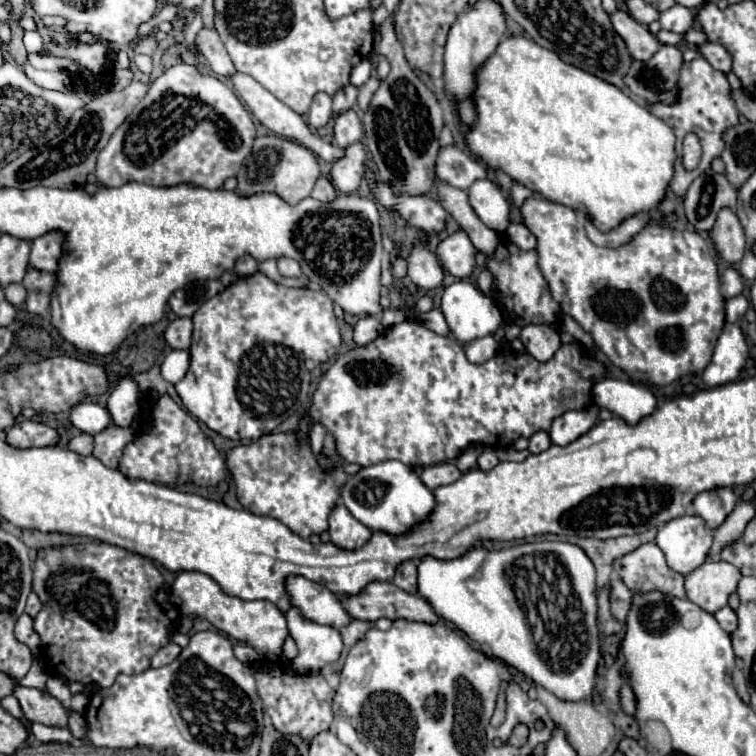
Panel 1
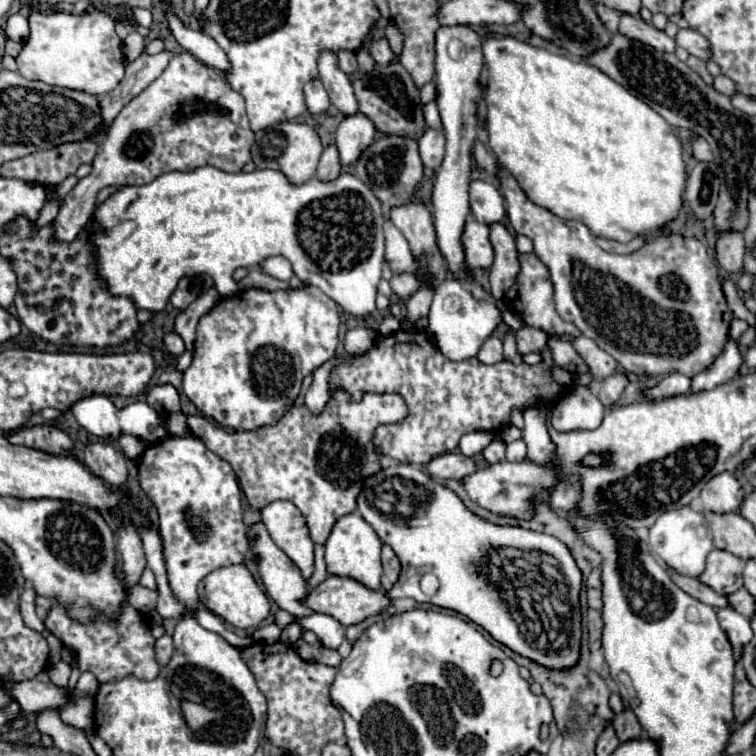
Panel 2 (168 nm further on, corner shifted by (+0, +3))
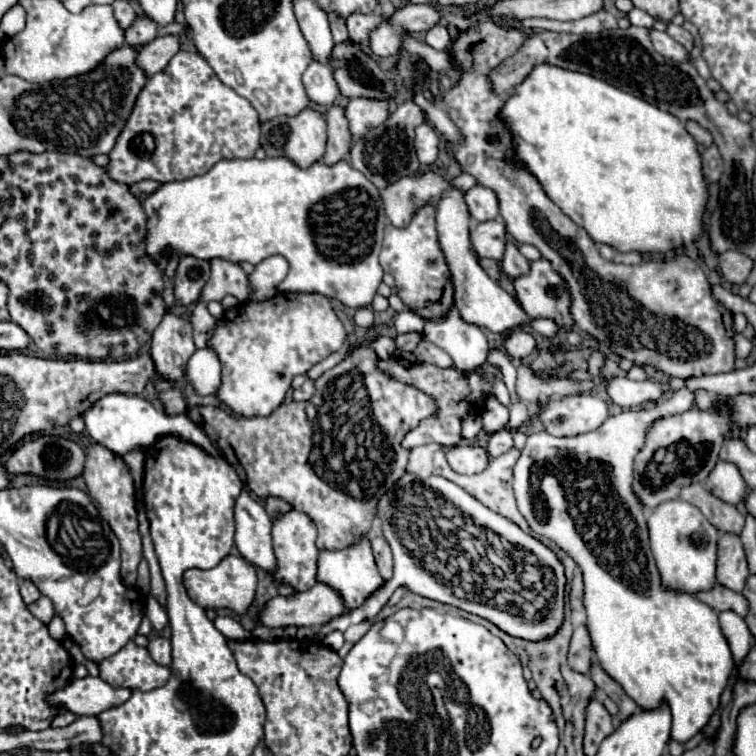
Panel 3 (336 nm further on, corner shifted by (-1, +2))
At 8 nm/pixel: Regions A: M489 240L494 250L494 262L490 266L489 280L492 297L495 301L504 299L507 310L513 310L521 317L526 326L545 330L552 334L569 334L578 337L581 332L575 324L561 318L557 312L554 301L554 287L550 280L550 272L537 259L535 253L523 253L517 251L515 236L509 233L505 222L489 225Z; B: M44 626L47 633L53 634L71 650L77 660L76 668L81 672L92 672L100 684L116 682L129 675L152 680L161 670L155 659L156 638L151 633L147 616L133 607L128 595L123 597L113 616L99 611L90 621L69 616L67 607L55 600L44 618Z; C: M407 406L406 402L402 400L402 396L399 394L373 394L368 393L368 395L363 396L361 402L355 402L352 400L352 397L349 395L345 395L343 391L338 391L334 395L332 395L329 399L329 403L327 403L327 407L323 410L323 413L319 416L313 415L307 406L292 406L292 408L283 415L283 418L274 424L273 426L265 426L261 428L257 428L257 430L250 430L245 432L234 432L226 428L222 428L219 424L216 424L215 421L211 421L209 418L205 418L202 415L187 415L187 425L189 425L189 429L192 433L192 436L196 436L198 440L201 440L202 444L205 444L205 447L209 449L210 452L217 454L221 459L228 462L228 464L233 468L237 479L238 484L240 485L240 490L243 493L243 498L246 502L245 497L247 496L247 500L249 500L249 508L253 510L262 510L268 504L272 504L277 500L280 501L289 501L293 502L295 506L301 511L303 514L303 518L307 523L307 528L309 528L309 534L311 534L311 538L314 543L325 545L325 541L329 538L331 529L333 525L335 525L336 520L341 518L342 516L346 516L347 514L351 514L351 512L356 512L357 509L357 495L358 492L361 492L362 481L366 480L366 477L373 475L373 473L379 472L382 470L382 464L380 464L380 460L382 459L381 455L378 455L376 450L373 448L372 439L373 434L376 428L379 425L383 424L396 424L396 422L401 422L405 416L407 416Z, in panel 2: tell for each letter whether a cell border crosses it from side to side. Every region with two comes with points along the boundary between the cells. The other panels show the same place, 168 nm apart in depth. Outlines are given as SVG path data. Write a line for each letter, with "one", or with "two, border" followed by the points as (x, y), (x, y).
A: two, border (520, 253), (517, 256), (519, 269), (514, 280), (503, 294), (504, 298)
B: one
C: one

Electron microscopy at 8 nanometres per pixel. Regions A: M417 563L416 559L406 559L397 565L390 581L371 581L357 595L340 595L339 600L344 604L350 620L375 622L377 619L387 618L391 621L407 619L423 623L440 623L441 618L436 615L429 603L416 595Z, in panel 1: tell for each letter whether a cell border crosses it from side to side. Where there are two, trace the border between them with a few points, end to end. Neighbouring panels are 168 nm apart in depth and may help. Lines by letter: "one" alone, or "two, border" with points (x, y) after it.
A: two, border (390, 579), (402, 590), (415, 594)

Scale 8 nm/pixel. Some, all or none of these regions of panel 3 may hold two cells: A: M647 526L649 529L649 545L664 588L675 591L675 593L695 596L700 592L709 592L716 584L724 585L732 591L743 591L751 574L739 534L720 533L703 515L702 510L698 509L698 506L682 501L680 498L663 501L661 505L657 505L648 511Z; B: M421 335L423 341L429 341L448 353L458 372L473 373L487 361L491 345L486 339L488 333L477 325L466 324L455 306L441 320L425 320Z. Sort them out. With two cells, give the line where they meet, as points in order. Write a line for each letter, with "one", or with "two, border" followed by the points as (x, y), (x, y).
A: two, border (720, 533), (716, 544), (715, 576), (717, 583)
B: one

